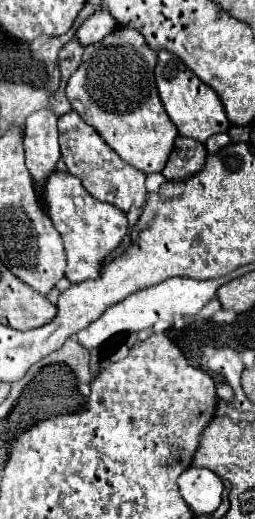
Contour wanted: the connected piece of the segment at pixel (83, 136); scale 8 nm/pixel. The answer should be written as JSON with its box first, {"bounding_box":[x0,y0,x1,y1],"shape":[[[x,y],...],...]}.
{"bounding_box":[58,110,146,212],"shape":[[[74,110],[58,118],[58,130],[60,130],[60,152],[66,162],[66,168],[70,174],[78,176],[82,180],[82,186],[98,200],[108,202],[124,212],[130,210],[130,206],[142,206],[146,202],[146,174],[136,170],[134,166],[126,164],[102,138],[100,134],[88,126]]]}

